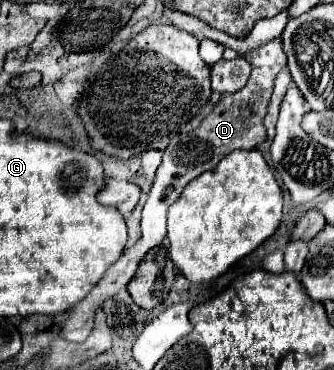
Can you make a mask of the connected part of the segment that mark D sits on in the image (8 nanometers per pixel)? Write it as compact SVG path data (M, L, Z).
M276 37L272 41L266 41L262 47L254 49L250 53L244 53L242 57L252 65L252 75L250 75L246 87L232 95L220 95L212 113L206 115L204 121L196 129L192 129L184 135L176 135L168 143L168 147L162 151L162 163L156 171L150 197L142 209L142 223L140 223L142 237L136 241L134 247L124 251L124 255L110 267L110 271L106 271L106 275L98 283L98 287L94 287L94 291L86 299L76 303L70 319L64 321L64 329L62 329L64 339L84 341L90 335L90 331L92 331L90 317L94 317L94 311L100 309L104 299L114 297L120 289L124 289L130 283L142 257L166 237L166 211L168 211L170 203L174 203L174 199L178 199L182 189L194 177L198 177L204 171L212 171L220 163L220 159L224 159L230 151L254 149L256 145L260 145L266 139L264 117L266 117L266 109L268 109L270 95L274 89L274 79L282 71L282 67L286 67L286 55L282 51L282 41L280 41L280 37Z

